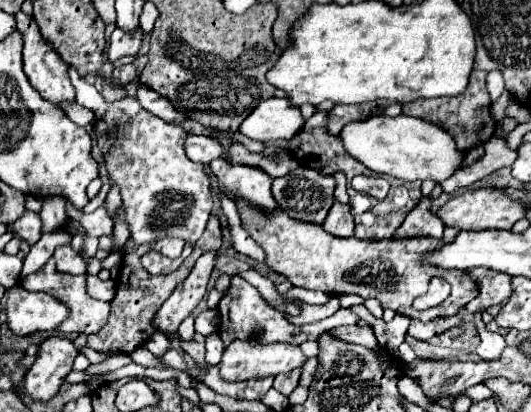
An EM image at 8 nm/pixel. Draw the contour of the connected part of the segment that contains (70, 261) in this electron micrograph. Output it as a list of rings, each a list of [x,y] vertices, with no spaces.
[[[71,244],[59,246],[53,254],[55,262],[57,262],[57,270],[59,272],[69,272],[69,274],[85,274],[87,266],[83,262],[83,258],[71,248]]]

